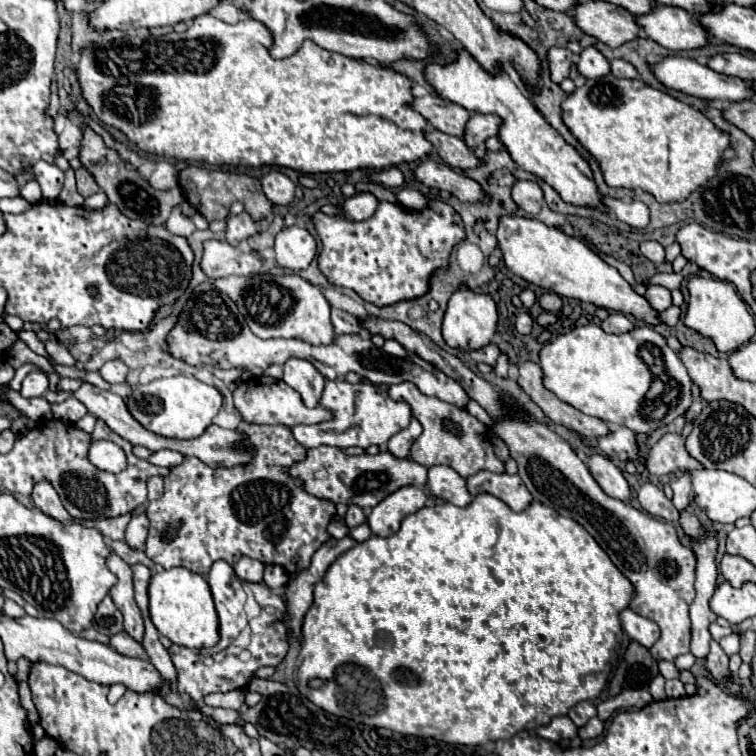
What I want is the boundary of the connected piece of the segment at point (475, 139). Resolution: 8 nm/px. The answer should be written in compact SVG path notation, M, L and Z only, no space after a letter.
M470 113L470 125L466 125L466 137L462 139L466 141L466 145L470 145L470 149L476 149L488 137L498 135L498 127L500 127L500 117Z

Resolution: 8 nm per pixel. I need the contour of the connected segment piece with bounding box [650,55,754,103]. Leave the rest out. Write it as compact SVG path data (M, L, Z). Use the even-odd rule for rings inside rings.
M680 55L662 57L662 61L650 65L650 71L664 87L676 89L680 93L686 93L686 95L692 95L692 97L700 97L700 99L718 99L718 101L730 103L730 101L744 101L744 99L754 97L750 85L744 83L742 79L714 73L706 65L700 65L700 63L696 63L692 59L686 59L686 57L680 57Z

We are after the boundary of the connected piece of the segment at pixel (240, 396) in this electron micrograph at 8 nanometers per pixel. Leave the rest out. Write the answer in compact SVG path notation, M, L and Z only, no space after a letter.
M266 375L242 381L234 389L232 395L234 395L234 407L238 409L242 419L246 423L254 423L254 425L286 425L286 427L294 427L294 425L320 423L320 421L326 421L326 419L332 417L332 413L322 409L322 407L308 409L302 403L302 399L298 397L298 393L294 389L290 389L282 379L274 379L274 377L266 377Z

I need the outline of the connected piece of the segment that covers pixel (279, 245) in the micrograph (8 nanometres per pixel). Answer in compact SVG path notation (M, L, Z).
M286 227L276 235L276 261L280 267L300 271L310 265L316 255L316 241L304 227Z

